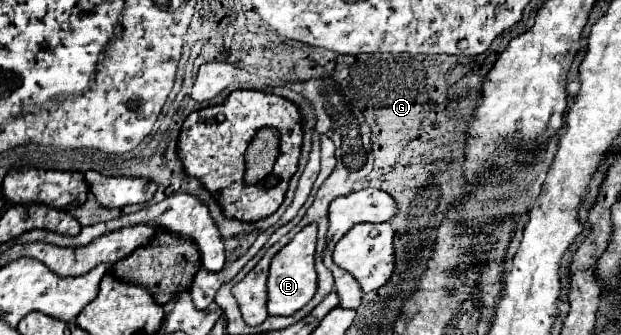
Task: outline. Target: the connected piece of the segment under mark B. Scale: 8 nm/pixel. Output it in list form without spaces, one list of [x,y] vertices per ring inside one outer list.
[[[306,225],[296,237],[274,255],[268,275],[268,313],[270,315],[294,315],[302,309],[316,293],[316,269],[314,269],[314,249],[316,249],[316,225]]]

